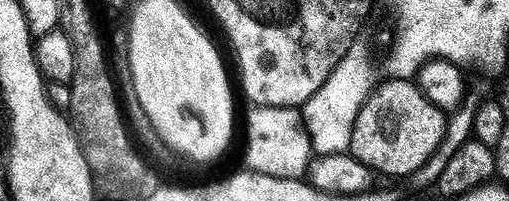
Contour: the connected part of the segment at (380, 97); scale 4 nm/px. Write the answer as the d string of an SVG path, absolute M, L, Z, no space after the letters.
M390 79L376 86L360 109L348 151L371 172L407 177L416 173L440 149L447 120L447 112L438 108L417 82Z

